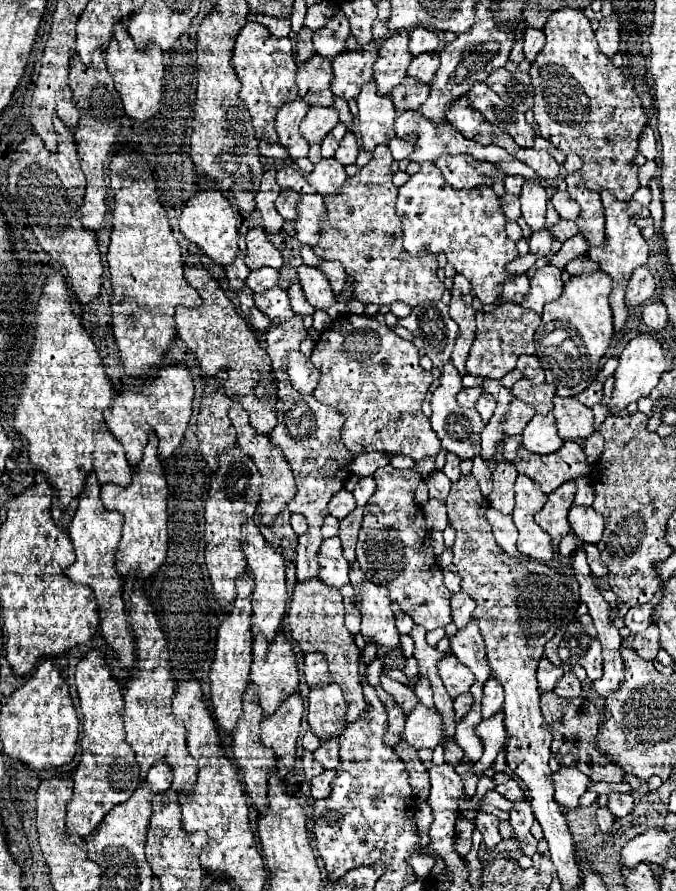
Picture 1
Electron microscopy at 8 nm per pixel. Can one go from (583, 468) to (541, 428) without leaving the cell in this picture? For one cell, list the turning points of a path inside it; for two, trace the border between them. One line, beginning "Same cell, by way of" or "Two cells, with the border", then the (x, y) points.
Two cells, with the border (523, 445), (524, 448), (526, 448), (526, 450), (529, 450), (531, 453), (546, 455), (556, 453), (564, 445), (565, 441)

